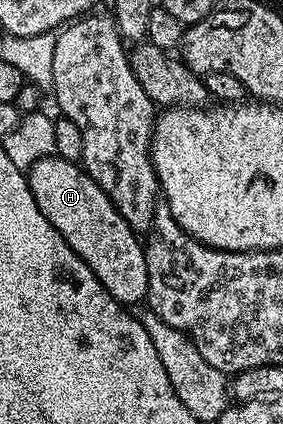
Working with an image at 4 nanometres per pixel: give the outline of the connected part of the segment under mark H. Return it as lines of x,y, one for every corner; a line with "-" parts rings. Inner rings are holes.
53,155
35,161
27,170
28,186
34,195
34,203
46,215
46,219
66,239
72,250
94,271
94,275
106,287
108,294
125,307
133,307
148,296
146,259
141,238
118,215
114,203
94,183
90,174
75,161

